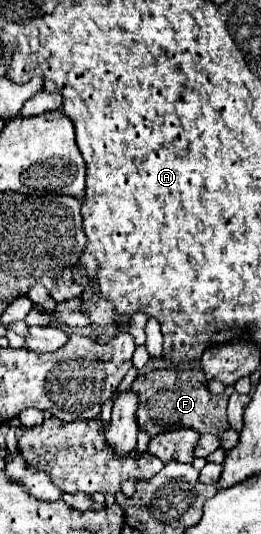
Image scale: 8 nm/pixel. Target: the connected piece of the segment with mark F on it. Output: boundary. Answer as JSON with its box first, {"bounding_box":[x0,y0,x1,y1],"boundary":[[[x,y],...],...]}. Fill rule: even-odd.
{"bounding_box":[131,368,229,436],"boundary":[[[197,368],[153,370],[147,374],[139,374],[131,390],[139,394],[139,410],[137,410],[139,426],[147,428],[151,436],[177,426],[189,426],[201,434],[205,432],[221,434],[229,428],[229,422],[227,422],[229,396],[225,392],[211,394],[205,386],[205,378],[197,374]]]}

